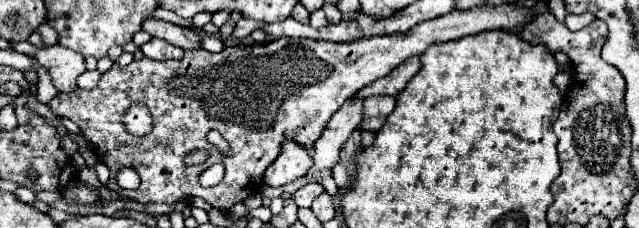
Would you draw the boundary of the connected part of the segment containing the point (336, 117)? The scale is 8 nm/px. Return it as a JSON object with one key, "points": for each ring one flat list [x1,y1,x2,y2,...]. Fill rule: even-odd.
{"points":[[362,99,352,101,352,103,346,101,332,115,324,133,310,149,314,165,312,165,312,171,308,171,308,175,320,173,322,169,334,169,334,165,340,161,342,145,348,141,348,137,352,135,360,119,362,119]]}

